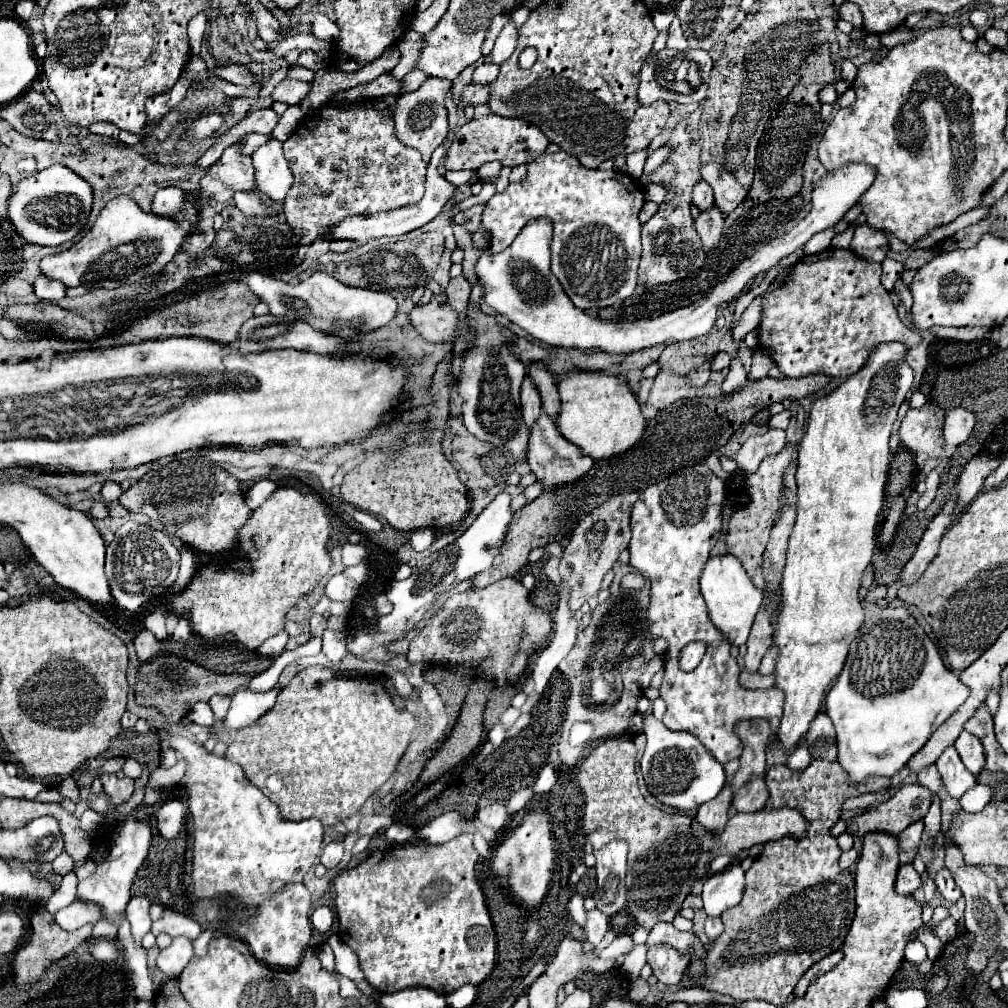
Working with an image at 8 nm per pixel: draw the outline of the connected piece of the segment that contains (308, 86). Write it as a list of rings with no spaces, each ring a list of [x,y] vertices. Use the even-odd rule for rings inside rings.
[[[282,80],[274,92],[272,98],[286,102],[288,106],[292,104],[300,104],[302,98],[306,98],[306,94],[312,90],[312,82],[300,82],[300,80]]]

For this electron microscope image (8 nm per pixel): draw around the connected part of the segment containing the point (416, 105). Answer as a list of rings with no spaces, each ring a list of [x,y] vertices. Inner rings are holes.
[[[430,78],[422,88],[410,94],[402,94],[396,104],[394,116],[394,132],[398,140],[410,148],[416,148],[422,154],[422,160],[428,164],[432,152],[444,142],[448,134],[448,112],[446,112],[446,92],[450,90],[452,80],[446,78]]]

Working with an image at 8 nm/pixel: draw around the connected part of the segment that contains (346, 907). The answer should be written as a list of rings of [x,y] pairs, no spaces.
[[[460,834],[454,840],[440,844],[440,846],[430,846],[430,844],[420,844],[420,846],[396,846],[384,852],[372,854],[368,860],[358,864],[352,870],[340,872],[340,876],[334,880],[336,888],[336,912],[338,912],[338,936],[342,938],[344,944],[348,944],[358,960],[360,968],[366,974],[366,980],[378,988],[380,992],[398,992],[408,986],[426,986],[436,990],[438,994],[450,994],[458,990],[464,984],[480,984],[494,968],[494,958],[496,958],[496,936],[494,936],[494,926],[484,902],[484,894],[476,882],[476,862],[478,862],[478,852],[472,844],[472,834]]]

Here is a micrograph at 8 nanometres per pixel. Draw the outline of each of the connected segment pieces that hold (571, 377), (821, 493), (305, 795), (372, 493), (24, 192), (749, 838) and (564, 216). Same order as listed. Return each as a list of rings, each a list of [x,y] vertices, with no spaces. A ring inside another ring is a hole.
[[[574,372],[558,376],[558,392],[562,412],[556,418],[560,434],[576,444],[584,456],[606,460],[630,450],[644,434],[646,420],[640,414],[640,404],[626,384],[608,372]]]
[[[902,344],[878,346],[870,362],[852,374],[830,396],[816,400],[808,418],[806,434],[800,442],[796,484],[798,508],[796,522],[790,534],[784,578],[780,584],[780,610],[774,624],[772,644],[778,648],[776,658],[776,688],[786,696],[784,716],[776,732],[782,750],[794,750],[806,736],[810,722],[820,712],[826,690],[840,676],[850,644],[864,622],[864,610],[858,598],[862,572],[870,564],[876,550],[876,528],[884,506],[884,486],[888,480],[890,448],[888,438],[900,404],[912,388],[912,368],[904,362],[906,348]]]
[[[308,666],[282,688],[276,706],[262,720],[236,732],[226,758],[244,768],[248,780],[278,804],[286,820],[318,818],[324,826],[334,826],[360,812],[364,802],[397,770],[416,724],[410,712],[394,706],[378,678],[336,678],[330,668]]]
[[[442,362],[434,374],[434,384],[432,384],[432,394],[436,394],[436,402],[432,406],[428,406],[428,412],[432,416],[430,420],[430,440],[424,444],[410,444],[404,454],[396,460],[386,460],[384,452],[370,452],[366,454],[366,460],[354,468],[350,474],[344,476],[344,482],[340,486],[340,494],[344,498],[344,502],[358,506],[364,512],[382,516],[388,520],[388,524],[392,528],[398,530],[420,530],[420,528],[444,528],[444,526],[452,526],[456,522],[460,522],[466,514],[466,486],[458,480],[456,468],[444,458],[442,452],[442,428],[436,426],[444,426],[448,420],[448,392],[450,392],[450,370],[448,370],[448,362]]]
[[[54,164],[38,174],[22,178],[22,182],[18,186],[14,186],[14,194],[10,196],[10,204],[8,204],[8,218],[12,220],[14,228],[24,238],[24,242],[40,244],[40,246],[60,246],[64,242],[74,240],[74,236],[84,230],[86,220],[90,216],[90,210],[92,210],[90,184],[86,180],[82,180],[82,176],[78,176],[70,168],[66,168],[62,164]]]
[[[608,738],[602,744],[598,744],[588,754],[588,758],[584,758],[580,762],[578,782],[585,800],[582,814],[582,832],[584,832],[586,844],[590,844],[592,850],[602,848],[604,844],[608,844],[614,838],[624,838],[630,844],[628,876],[626,876],[626,890],[628,890],[626,910],[634,916],[636,924],[644,926],[646,930],[652,930],[652,926],[656,922],[672,922],[674,920],[674,916],[682,908],[684,898],[690,894],[690,890],[696,882],[696,876],[706,876],[712,858],[716,858],[718,854],[736,856],[738,852],[748,850],[754,844],[778,840],[786,834],[800,838],[802,832],[806,830],[806,820],[802,818],[800,812],[796,812],[792,808],[780,808],[780,810],[770,810],[770,812],[760,810],[754,814],[740,814],[738,812],[732,818],[728,818],[724,832],[714,836],[714,832],[706,832],[706,828],[702,828],[696,822],[696,818],[692,818],[688,814],[678,814],[678,812],[676,814],[662,812],[658,806],[652,806],[644,800],[644,796],[640,794],[640,788],[638,788],[636,772],[634,772],[636,757],[636,746],[630,738]]]
[[[566,152],[542,154],[528,164],[528,178],[520,184],[510,184],[506,192],[494,194],[482,216],[482,226],[490,232],[490,250],[502,252],[514,242],[514,236],[534,218],[548,218],[552,222],[552,272],[562,284],[568,298],[580,310],[598,310],[626,300],[636,288],[636,270],[642,254],[640,246],[640,220],[638,214],[644,206],[644,188],[640,182],[616,170],[590,170],[584,168],[574,156]]]

